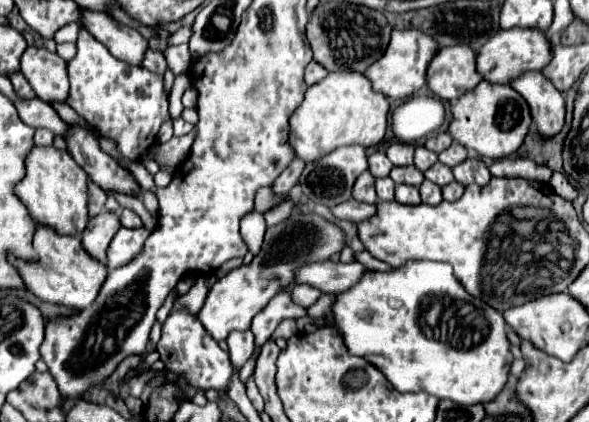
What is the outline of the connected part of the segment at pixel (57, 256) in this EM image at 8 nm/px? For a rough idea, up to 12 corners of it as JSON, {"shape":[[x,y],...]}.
{"shape":[[38,226],[40,262],[16,260],[38,298],[88,308],[108,268],[82,238]]}

